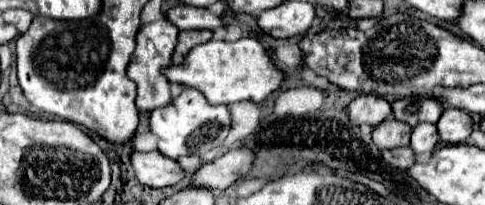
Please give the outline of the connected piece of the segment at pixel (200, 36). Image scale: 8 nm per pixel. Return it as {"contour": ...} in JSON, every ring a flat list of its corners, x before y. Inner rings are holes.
{"contour":[[185,30,185,32,181,32,177,48,173,52,173,64,183,64,183,58,189,54,189,50,197,44,211,40,211,36,213,36,211,30]]}

